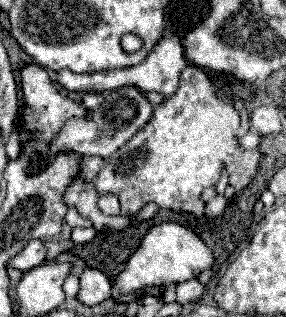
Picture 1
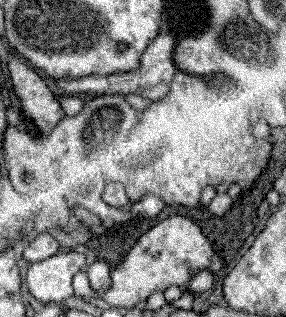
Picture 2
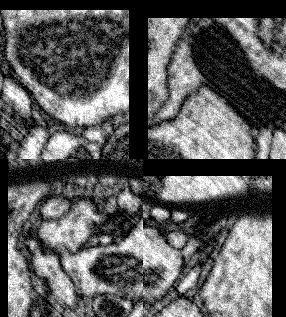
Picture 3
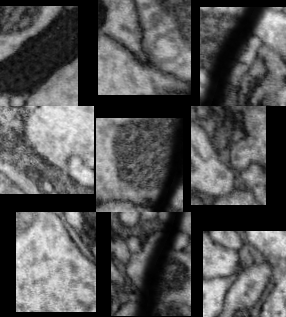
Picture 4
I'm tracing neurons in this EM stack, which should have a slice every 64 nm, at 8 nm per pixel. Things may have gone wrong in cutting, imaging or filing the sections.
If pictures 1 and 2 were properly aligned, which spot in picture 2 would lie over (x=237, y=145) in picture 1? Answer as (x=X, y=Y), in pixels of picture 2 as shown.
(x=245, y=140)

